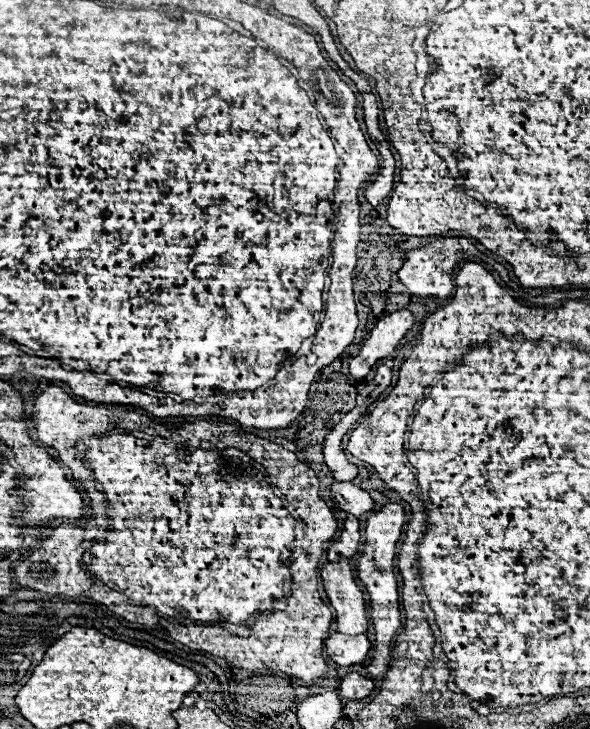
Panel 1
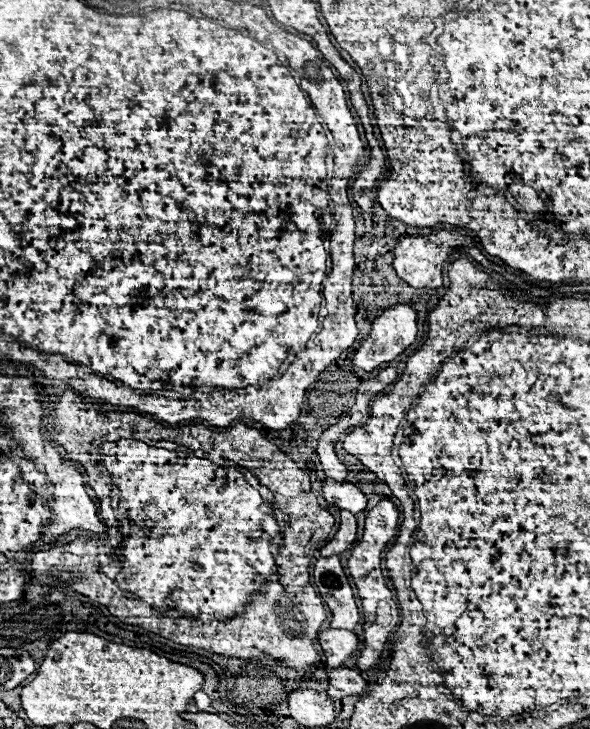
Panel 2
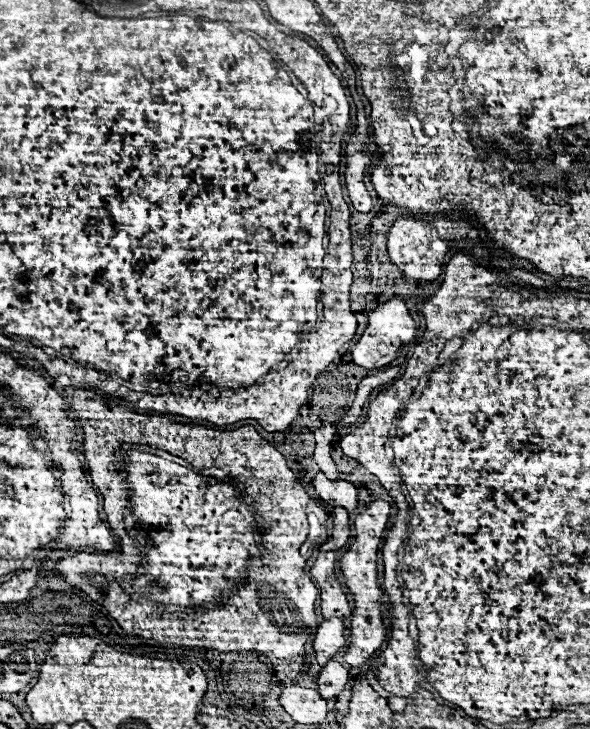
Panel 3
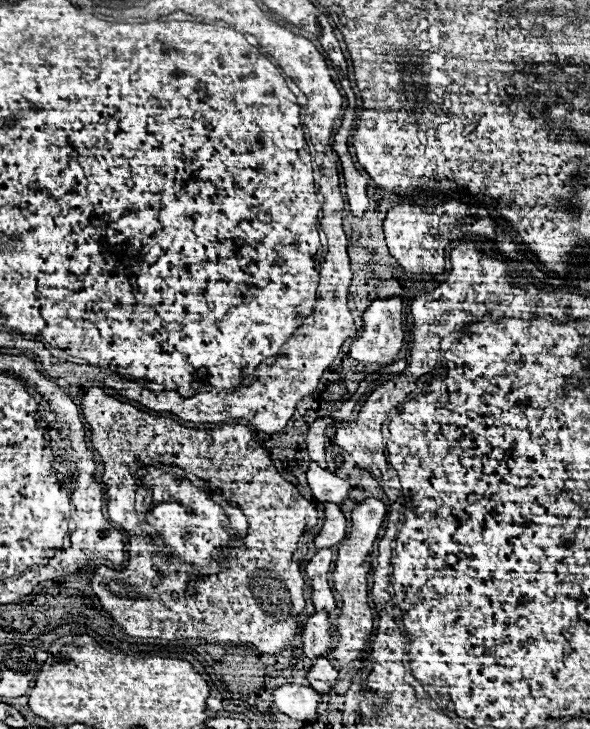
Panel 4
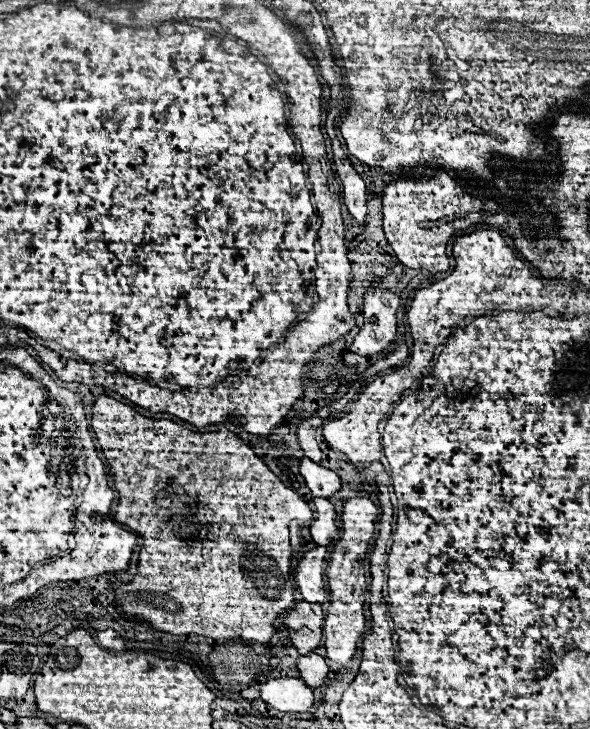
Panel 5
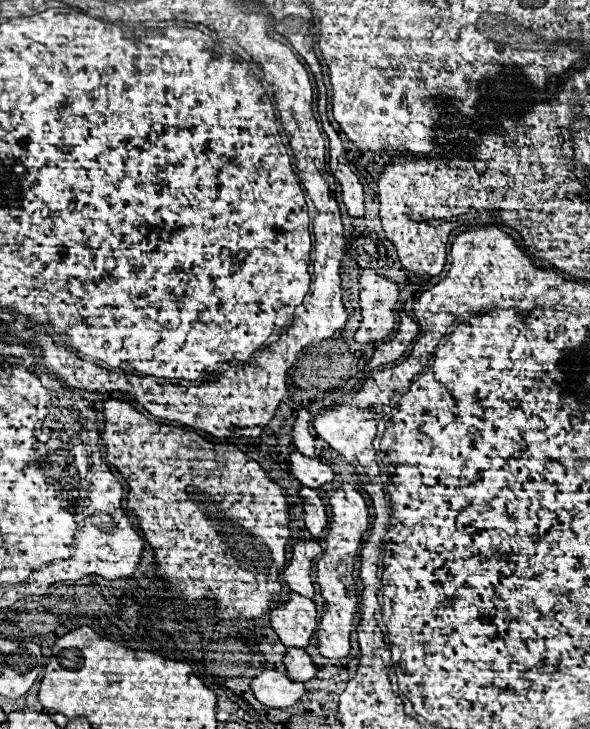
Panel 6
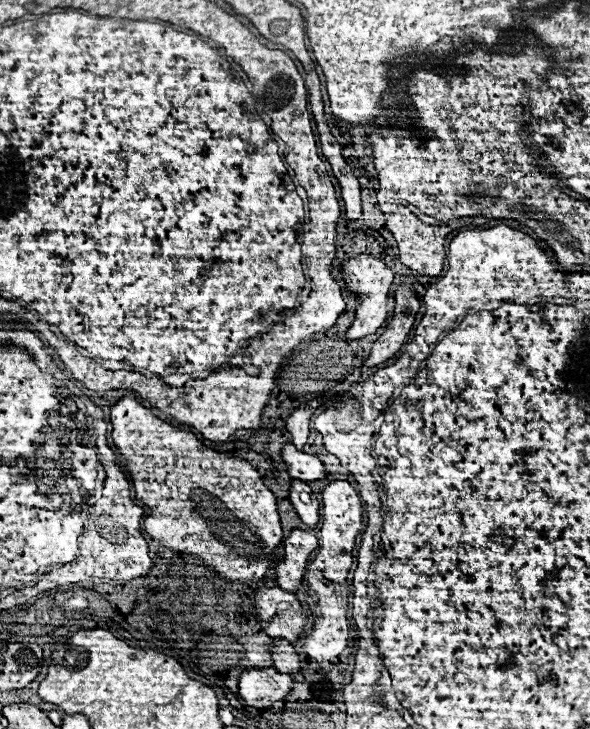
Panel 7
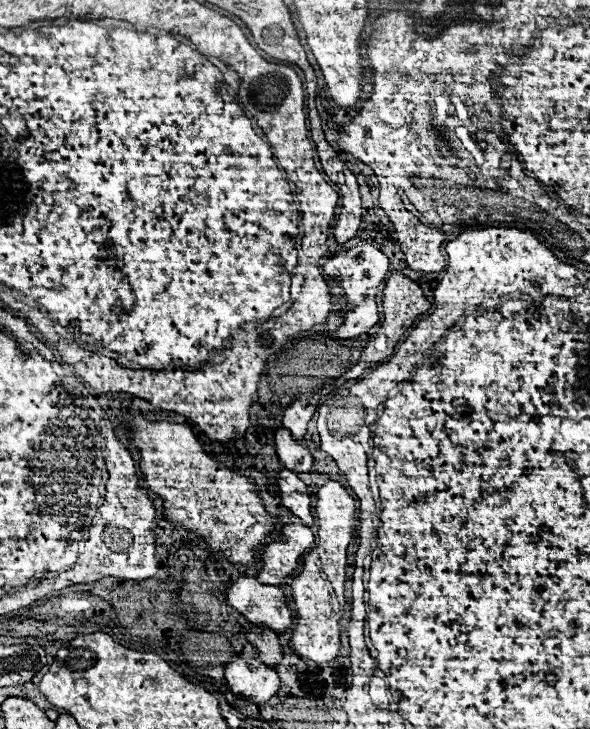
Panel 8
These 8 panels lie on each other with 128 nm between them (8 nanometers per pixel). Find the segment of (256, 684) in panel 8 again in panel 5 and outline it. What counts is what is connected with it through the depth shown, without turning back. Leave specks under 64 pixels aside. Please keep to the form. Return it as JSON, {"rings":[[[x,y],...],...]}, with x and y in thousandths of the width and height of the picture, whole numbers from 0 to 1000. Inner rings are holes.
{"rings":[[[468,930],[441,938],[441,957],[471,977],[522,977],[532,966],[529,944],[508,930]]]}

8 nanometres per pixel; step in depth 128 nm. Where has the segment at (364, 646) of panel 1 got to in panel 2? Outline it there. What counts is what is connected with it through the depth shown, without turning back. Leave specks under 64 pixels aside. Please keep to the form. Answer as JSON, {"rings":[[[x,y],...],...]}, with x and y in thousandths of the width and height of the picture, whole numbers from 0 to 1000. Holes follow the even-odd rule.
{"rings":[[[553,861],[539,870],[546,894],[553,900],[553,914],[556,916],[576,916],[586,903],[593,903],[607,892],[607,875],[593,864],[576,864],[576,861]]]}

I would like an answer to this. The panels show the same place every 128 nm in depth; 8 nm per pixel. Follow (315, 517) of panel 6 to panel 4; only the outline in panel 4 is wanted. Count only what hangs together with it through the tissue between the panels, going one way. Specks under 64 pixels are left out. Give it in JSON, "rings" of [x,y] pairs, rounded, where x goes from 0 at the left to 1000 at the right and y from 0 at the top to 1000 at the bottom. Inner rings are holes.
{"rings":[[[549,689],[549,722],[536,733],[532,746],[539,752],[563,752],[583,738],[583,727],[586,727],[586,711],[580,700],[563,689]]]}

